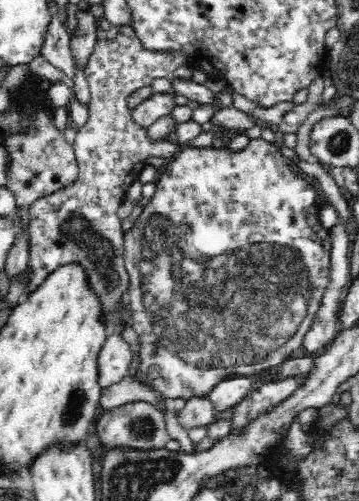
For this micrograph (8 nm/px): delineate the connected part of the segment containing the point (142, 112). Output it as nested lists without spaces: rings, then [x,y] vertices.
[[[153,93],[148,99],[131,110],[131,119],[146,130],[163,116],[170,115],[175,105],[173,94]]]

